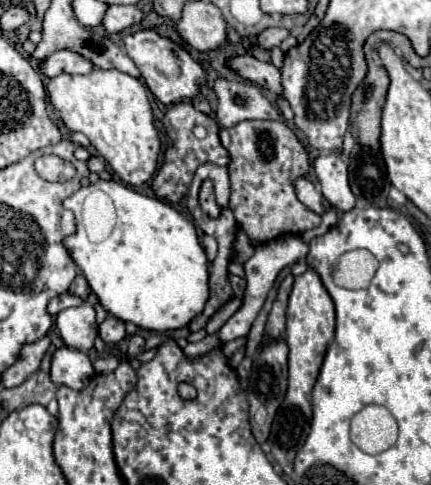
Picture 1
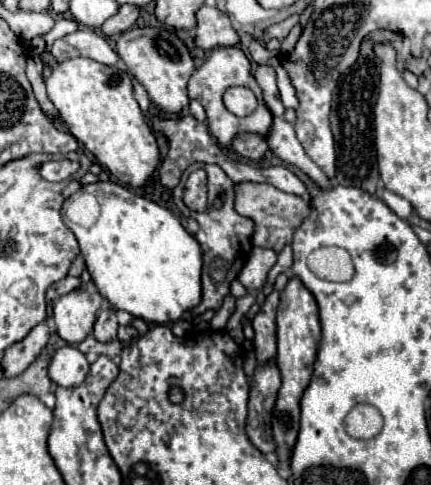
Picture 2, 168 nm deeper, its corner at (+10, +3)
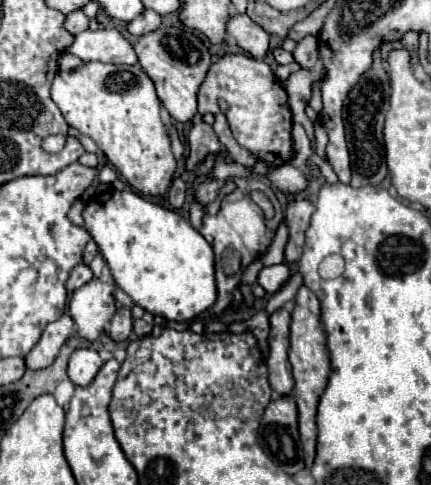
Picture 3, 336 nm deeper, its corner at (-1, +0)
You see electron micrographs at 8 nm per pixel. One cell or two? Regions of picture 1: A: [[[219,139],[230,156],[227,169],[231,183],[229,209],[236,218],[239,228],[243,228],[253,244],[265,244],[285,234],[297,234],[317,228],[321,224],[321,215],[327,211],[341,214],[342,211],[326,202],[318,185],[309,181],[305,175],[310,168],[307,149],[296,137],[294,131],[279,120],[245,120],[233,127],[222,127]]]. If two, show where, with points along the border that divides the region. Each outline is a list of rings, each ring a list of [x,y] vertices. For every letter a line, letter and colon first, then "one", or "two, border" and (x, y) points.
A: two, border (304, 177), (299, 176), (293, 182), (297, 198), (308, 209), (320, 215)

